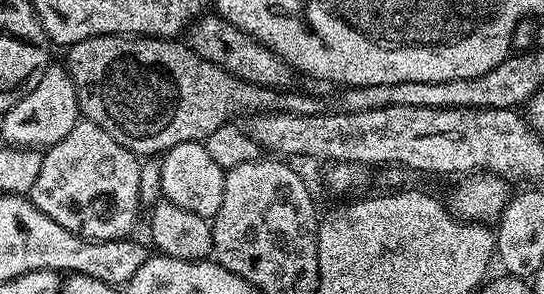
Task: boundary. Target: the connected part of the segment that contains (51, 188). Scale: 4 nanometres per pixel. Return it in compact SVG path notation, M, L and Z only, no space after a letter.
M81 120L65 136L65 140L57 140L57 144L46 147L41 164L41 173L37 176L37 184L33 184L30 199L49 220L57 220L61 228L73 232L92 242L108 242L114 238L126 238L132 232L135 221L139 218L141 207L139 193L141 192L140 159L129 148L117 144L105 128L97 128L97 124Z

